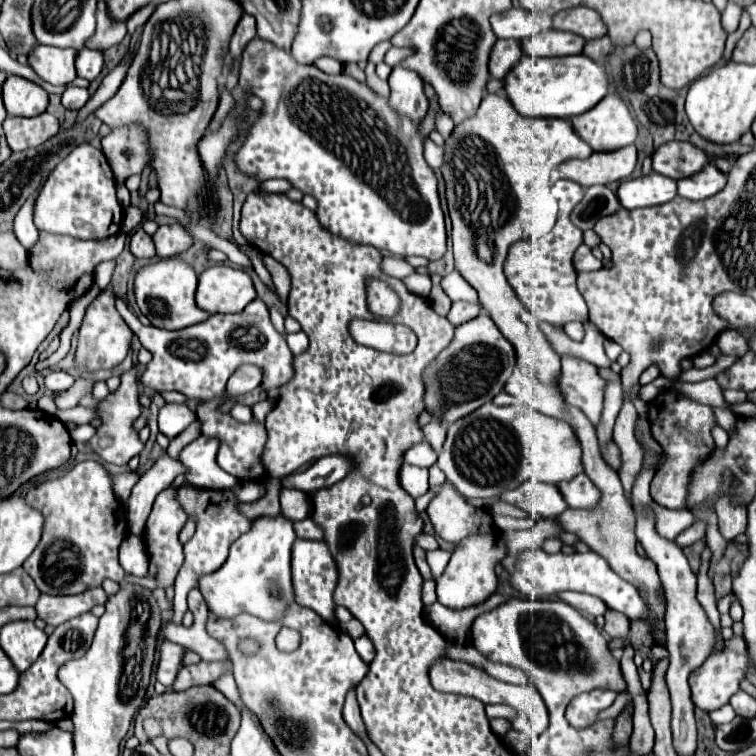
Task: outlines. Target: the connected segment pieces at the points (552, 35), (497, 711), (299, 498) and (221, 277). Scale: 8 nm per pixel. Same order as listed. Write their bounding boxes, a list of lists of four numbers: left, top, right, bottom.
[[521,30,585,56],[485,706,517,720],[281,488,311,520],[195,264,255,314]]

